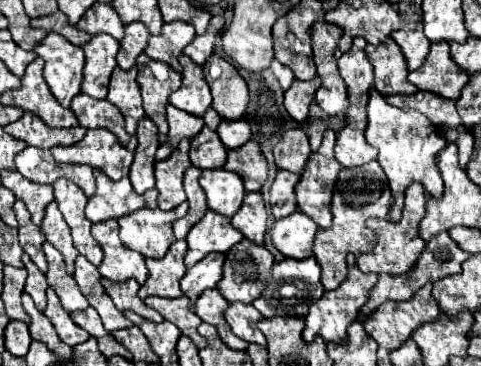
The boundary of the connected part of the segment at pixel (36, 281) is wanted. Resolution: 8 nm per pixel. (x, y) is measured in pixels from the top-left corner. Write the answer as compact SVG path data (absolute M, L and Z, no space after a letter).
M24 253L22 255L22 261L24 261L24 267L28 271L28 279L26 279L26 293L34 299L34 305L38 311L44 311L46 307L46 289L48 289L48 283L46 283L46 275L38 271L38 267L34 267L34 263L30 261L30 257Z

